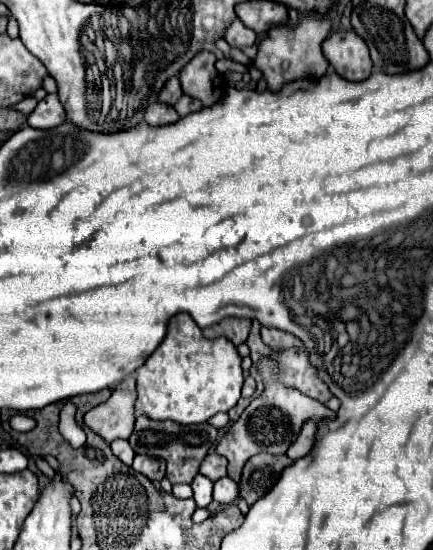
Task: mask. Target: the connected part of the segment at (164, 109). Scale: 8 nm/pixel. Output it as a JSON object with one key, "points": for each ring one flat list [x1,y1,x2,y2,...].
{"points":[[155,102,155,104,151,104,151,106,145,110,145,122,151,124,151,126,173,124,173,122,177,122,177,120,179,120,179,116,177,116,175,108,169,106,169,104]]}

